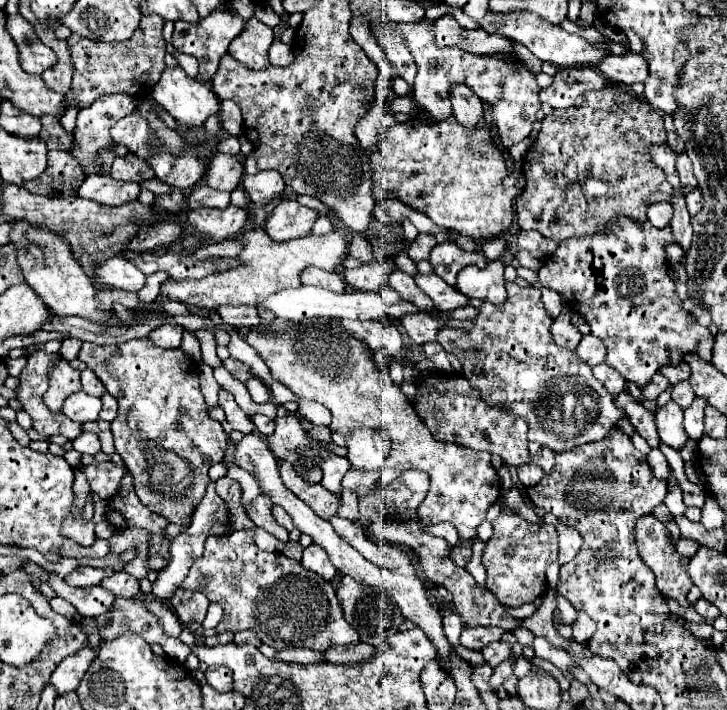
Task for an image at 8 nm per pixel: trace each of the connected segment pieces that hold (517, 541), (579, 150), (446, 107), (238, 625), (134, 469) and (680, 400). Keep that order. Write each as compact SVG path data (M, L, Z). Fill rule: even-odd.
M509 510L493 520L493 536L487 542L483 554L483 566L487 568L487 588L507 606L523 606L539 598L545 588L545 568L557 558L557 530L549 524L531 524Z
M611 84L611 86L605 86L603 90L597 90L597 92L587 92L577 104L565 108L565 110L553 110L553 114L545 116L541 120L541 130L539 130L539 136L537 140L531 144L531 148L527 150L525 158L523 158L523 174L525 174L525 190L517 196L515 200L515 214L517 214L517 224L521 230L537 230L541 232L545 238L551 238L555 242L563 242L571 236L587 236L587 234L595 234L599 232L603 226L607 226L609 222L613 222L617 216L629 216L633 220L647 220L647 198L657 190L657 186L665 180L665 174L661 168L657 168L653 162L651 162L651 156L649 156L649 148L651 144L663 144L667 140L667 134L665 134L665 126L663 126L663 116L659 110L651 108L651 104L647 104L647 100L631 94L625 86L617 86L617 84Z
M421 20L419 24L399 24L399 34L405 40L405 46L413 54L417 62L417 78L413 86L413 98L431 114L431 118L447 120L451 116L451 86L465 84L469 86L485 104L491 108L491 116L495 120L495 128L499 132L501 148L509 150L513 144L521 142L529 136L533 124L537 121L537 110L541 108L539 86L535 82L535 74L525 68L519 60L497 60L497 58L481 58L459 48L439 48L429 42L427 28L433 26L429 20Z
M239 530L229 536L211 536L205 542L205 552L195 560L187 580L181 584L189 590L201 590L211 602L217 602L223 608L223 620L217 626L217 634L231 630L253 630L259 640L275 650L285 648L311 648L311 650L327 650L329 646L349 646L359 642L357 632L343 618L343 608L335 594L331 582L323 580L319 574L305 570L297 560L287 558L285 554L263 552L253 542L253 530ZM199 578L207 578L207 586L199 586Z
M149 338L115 346L83 342L79 360L97 374L107 392L119 402L111 432L117 452L135 478L135 494L151 512L165 516L173 524L183 524L205 494L209 484L207 470L223 460L229 444L221 424L207 414L195 362L181 348L165 350L151 344ZM171 456L185 460L189 466L187 482L177 482L171 480L171 474L161 474L161 464L177 466Z
M685 380L685 382L679 382L675 388L673 388L673 400L681 406L681 408L689 408L691 406L691 402L693 402L693 398L695 398L695 394L693 394L693 390L691 390L691 384L689 384L689 380Z

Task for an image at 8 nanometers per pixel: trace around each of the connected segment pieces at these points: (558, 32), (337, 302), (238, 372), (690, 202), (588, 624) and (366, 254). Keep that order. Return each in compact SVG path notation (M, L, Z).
M487 12L481 20L479 26L489 32L489 34L503 34L523 46L527 46L537 58L551 62L559 68L571 68L571 66L595 66L603 56L607 56L609 52L601 46L593 46L587 40L583 40L577 34L569 34L565 32L561 26L553 26L547 24L547 20L543 20L541 16L535 16L535 12Z
M299 286L299 288L287 288L277 294L271 294L263 300L259 300L255 306L267 306L279 320L283 322L299 322L305 318L313 316L327 316L327 318L351 318L351 320L371 320L371 318L381 318L385 314L385 304L395 304L399 300L399 294L393 292L389 286L383 288L381 292L343 292L335 294L325 288L317 286Z
M227 358L225 362L223 362L223 366L235 376L235 378L239 378L241 382L247 382L249 378L253 378L253 372L251 372L251 368L247 366L247 364L243 364L243 362L239 362L239 360L233 360L233 358Z
M693 188L689 194L687 194L687 210L691 216L695 216L699 210L701 210L701 204L703 204L703 196L697 188Z
M579 612L579 618L573 624L573 638L581 644L587 644L587 640L593 636L593 632L595 632L595 622L585 612Z
M355 236L349 244L349 256L361 260L361 262L371 262L373 260L373 250L371 250L371 244L363 238L363 236Z

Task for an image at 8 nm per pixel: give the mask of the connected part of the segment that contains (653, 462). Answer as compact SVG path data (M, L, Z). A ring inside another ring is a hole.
M653 448L649 452L649 466L651 466L651 470L657 470L659 478L665 478L665 480L669 478L669 464L667 464L667 460L665 460L665 456L663 456L661 450Z

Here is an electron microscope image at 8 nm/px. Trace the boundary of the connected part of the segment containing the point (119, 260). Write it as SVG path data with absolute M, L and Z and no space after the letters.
M113 256L109 260L95 264L95 280L97 284L129 292L137 292L145 286L145 274L123 256Z

